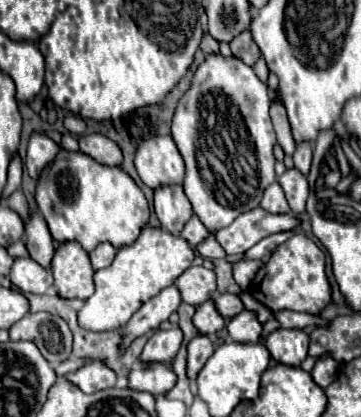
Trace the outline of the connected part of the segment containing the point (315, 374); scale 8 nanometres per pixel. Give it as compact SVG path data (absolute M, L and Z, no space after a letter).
M325 354L316 361L311 377L321 389L325 389L329 387L329 383L333 383L337 371L339 371L339 363L331 355Z

